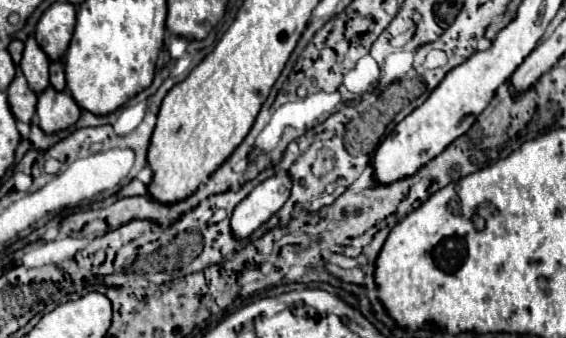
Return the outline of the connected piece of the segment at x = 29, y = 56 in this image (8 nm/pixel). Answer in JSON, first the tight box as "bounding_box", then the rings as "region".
{"bounding_box":[21,33,49,95],"region":[[[33,33],[25,41],[25,53],[23,53],[23,61],[21,61],[21,71],[27,77],[31,89],[35,89],[37,95],[49,85],[49,57],[39,47],[39,43],[37,43]]]}

